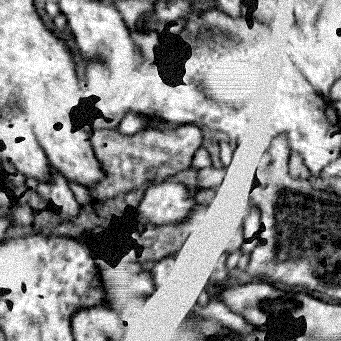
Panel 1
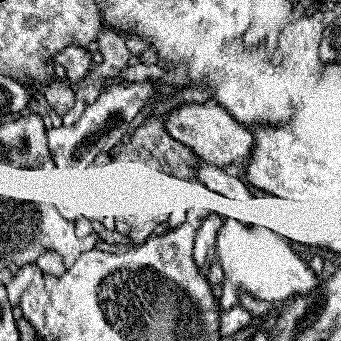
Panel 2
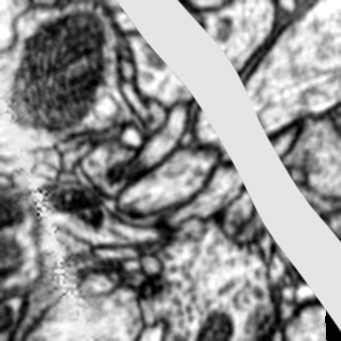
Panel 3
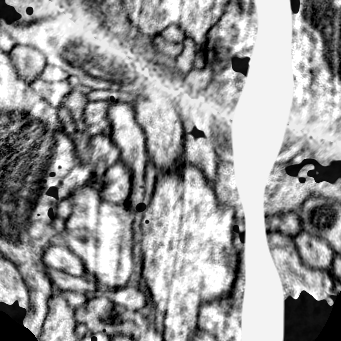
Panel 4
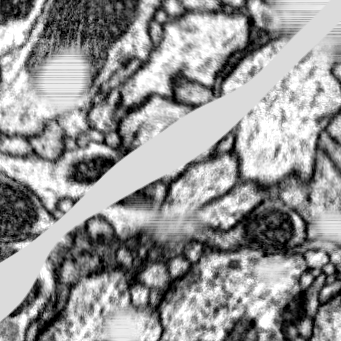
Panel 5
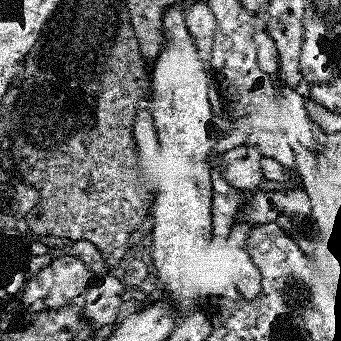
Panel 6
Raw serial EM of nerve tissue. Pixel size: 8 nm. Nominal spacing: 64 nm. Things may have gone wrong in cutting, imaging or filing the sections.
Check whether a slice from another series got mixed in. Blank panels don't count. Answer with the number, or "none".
6

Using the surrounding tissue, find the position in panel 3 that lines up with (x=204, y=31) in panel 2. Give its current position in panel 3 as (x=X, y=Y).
(x=214, y=263)

